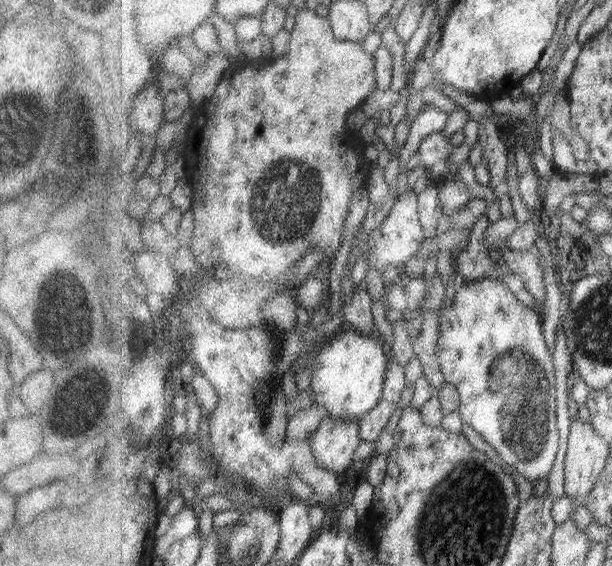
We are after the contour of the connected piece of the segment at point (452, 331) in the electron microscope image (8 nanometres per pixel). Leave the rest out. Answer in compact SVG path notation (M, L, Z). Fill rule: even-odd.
M480 277L465 281L455 294L448 310L440 312L437 352L440 371L445 382L456 385L461 394L460 414L480 432L498 452L501 458L524 478L535 482L549 476L558 457L560 432L556 424L556 372L554 358L544 340L543 316L537 308L521 301L502 281Z

